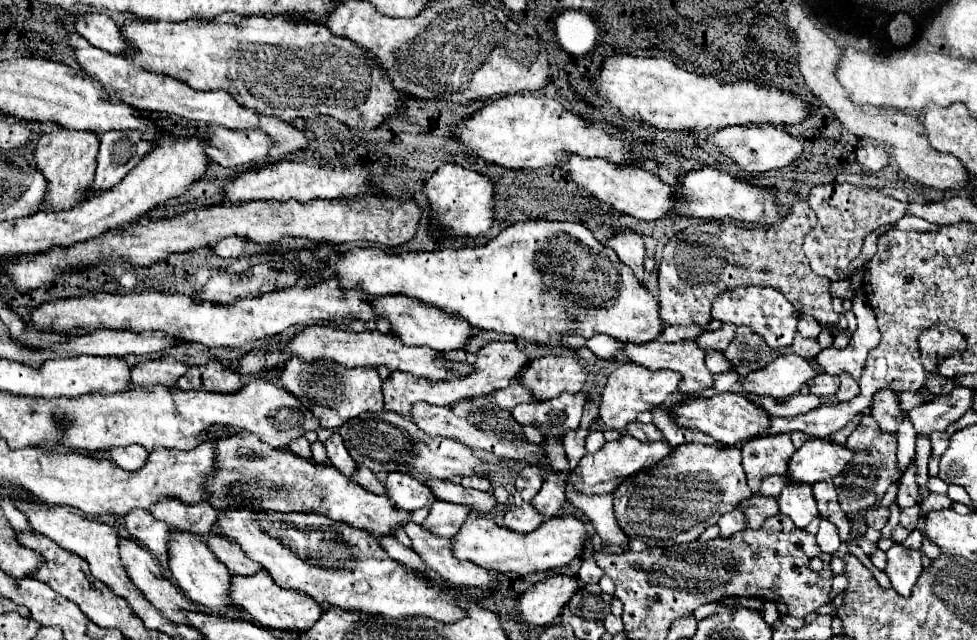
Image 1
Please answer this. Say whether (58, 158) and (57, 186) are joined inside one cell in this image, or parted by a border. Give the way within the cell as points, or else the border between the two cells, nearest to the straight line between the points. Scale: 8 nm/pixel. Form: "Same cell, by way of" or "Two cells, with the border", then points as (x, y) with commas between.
Same cell, by way of (54, 175)

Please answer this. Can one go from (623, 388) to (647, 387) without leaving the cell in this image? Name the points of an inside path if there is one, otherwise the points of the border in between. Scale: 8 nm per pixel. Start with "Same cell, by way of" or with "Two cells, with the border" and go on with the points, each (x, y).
Same cell, by way of (633, 387)

